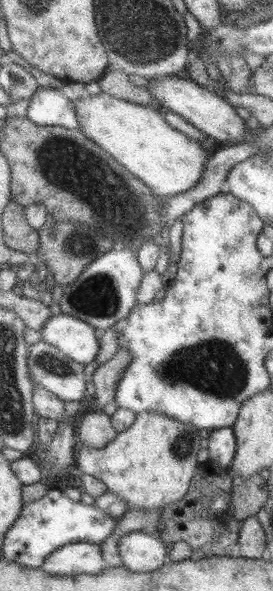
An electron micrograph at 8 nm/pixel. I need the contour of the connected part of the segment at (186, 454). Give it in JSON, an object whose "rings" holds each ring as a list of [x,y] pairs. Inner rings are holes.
{"rings":[[[140,412],[127,429],[116,434],[102,448],[97,449],[81,445],[75,447],[75,470],[76,473],[85,473],[85,475],[95,477],[103,482],[106,491],[122,499],[129,511],[132,509],[161,510],[166,505],[179,502],[188,490],[189,482],[197,467],[195,454],[200,448],[201,435],[203,432],[191,424],[180,423],[156,412]]]}

